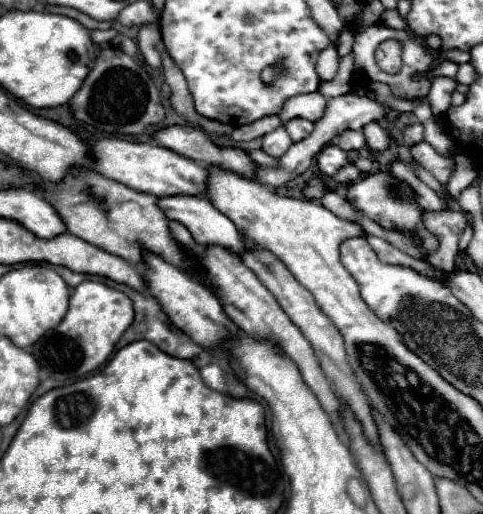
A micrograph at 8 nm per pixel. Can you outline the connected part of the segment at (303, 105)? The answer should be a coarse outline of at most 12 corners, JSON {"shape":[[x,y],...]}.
{"shape":[[321,93],[299,95],[279,117],[317,121],[327,99]]}

